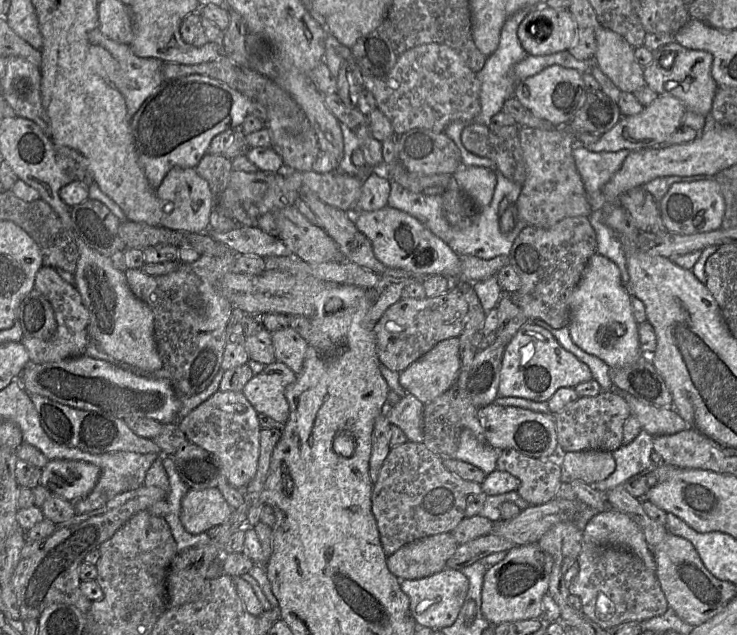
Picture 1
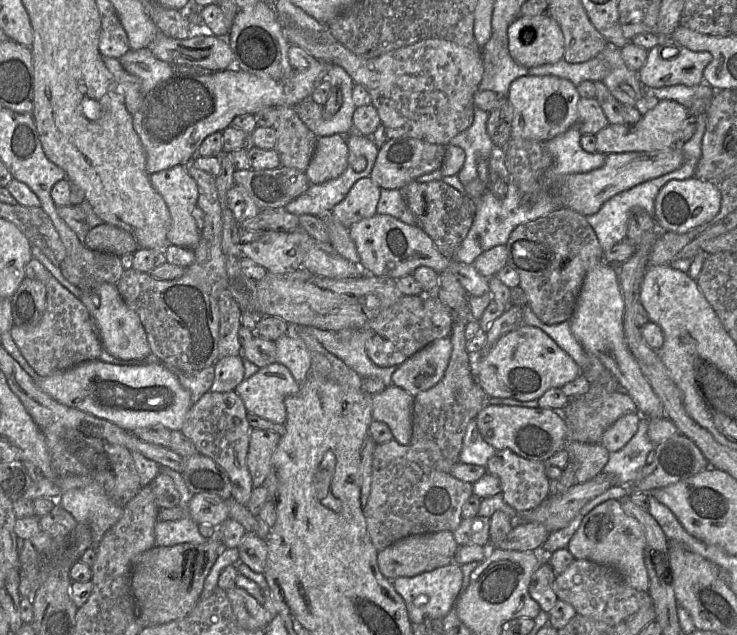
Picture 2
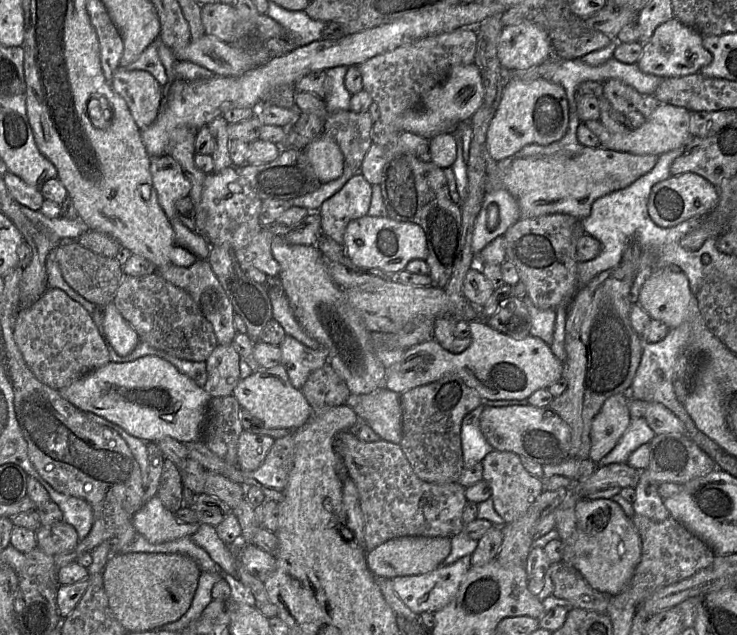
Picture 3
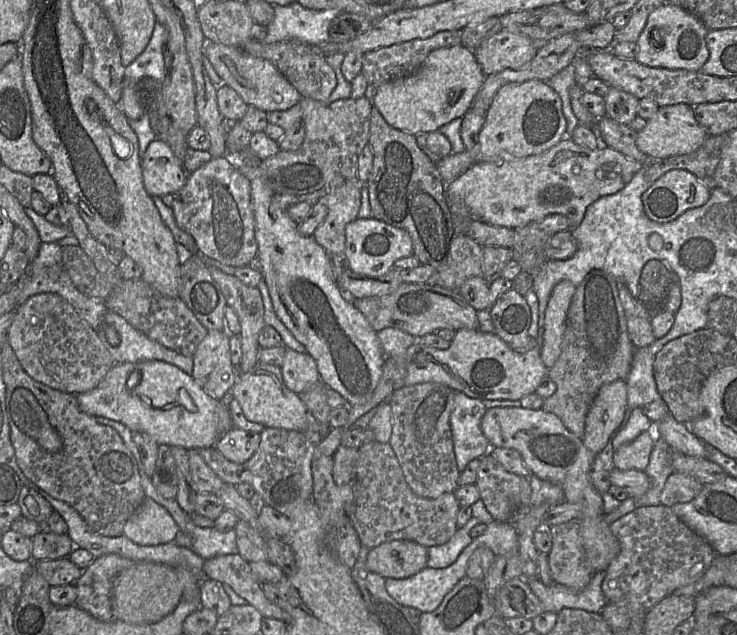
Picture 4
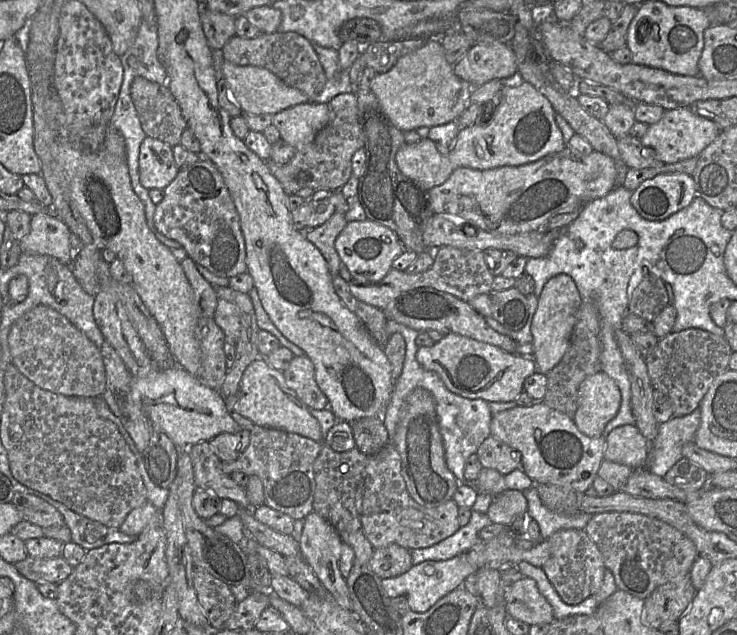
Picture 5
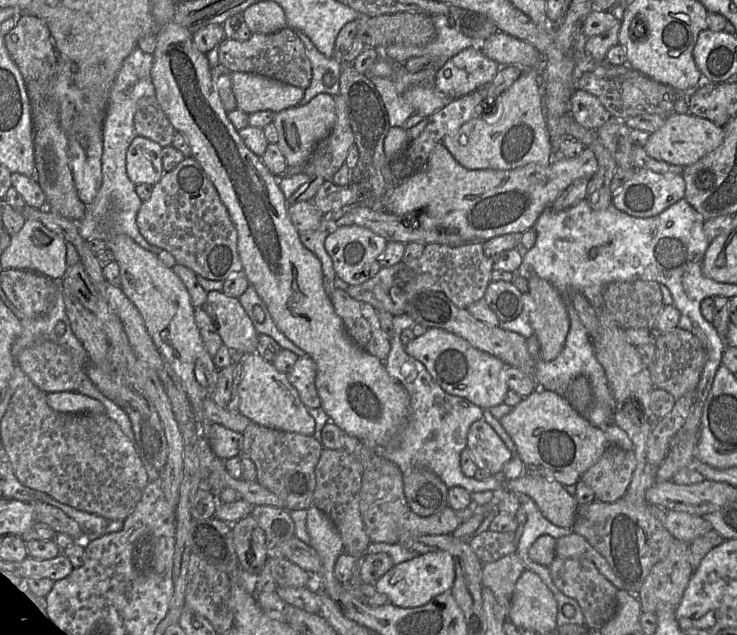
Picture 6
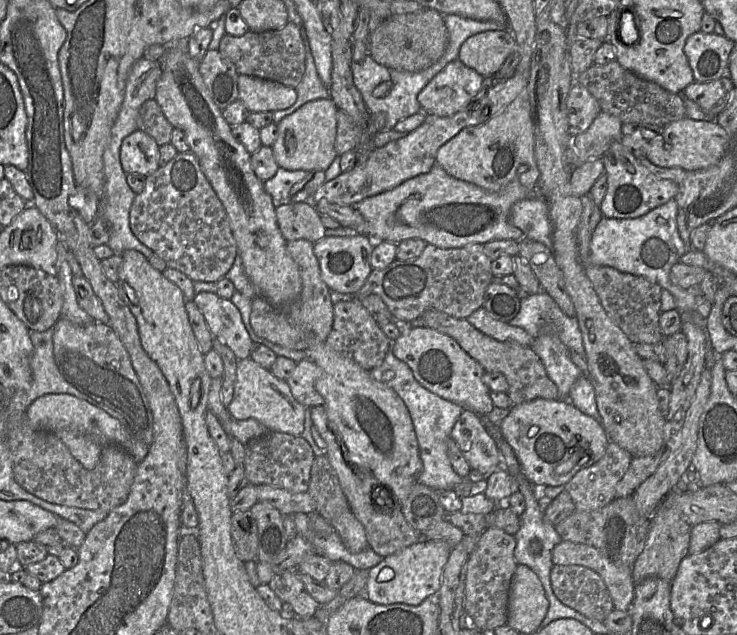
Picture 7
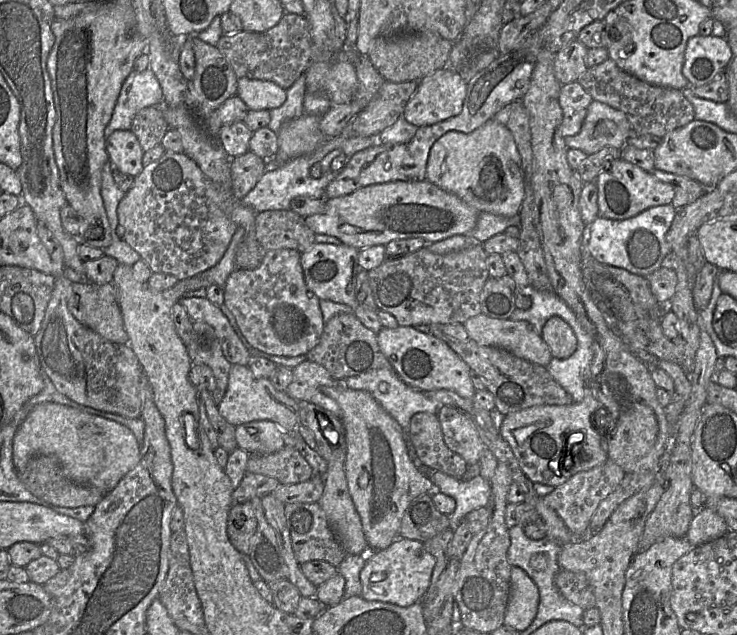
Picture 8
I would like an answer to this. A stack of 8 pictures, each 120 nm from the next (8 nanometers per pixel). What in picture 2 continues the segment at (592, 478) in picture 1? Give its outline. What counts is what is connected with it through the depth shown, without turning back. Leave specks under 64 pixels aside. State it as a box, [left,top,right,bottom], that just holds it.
[565,442,610,484]

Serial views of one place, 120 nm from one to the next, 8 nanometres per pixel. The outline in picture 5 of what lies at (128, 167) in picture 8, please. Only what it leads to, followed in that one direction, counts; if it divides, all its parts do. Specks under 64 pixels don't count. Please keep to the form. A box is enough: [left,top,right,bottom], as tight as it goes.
[139,136,180,190]

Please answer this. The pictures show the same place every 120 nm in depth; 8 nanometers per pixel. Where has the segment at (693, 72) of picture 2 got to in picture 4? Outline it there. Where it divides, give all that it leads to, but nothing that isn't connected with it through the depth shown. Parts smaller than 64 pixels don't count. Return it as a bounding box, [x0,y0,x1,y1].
[636,3,709,71]

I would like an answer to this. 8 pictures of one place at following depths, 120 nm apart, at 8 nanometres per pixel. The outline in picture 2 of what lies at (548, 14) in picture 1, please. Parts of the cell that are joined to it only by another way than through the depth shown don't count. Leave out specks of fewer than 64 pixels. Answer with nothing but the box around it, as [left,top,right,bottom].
[508,14,564,68]

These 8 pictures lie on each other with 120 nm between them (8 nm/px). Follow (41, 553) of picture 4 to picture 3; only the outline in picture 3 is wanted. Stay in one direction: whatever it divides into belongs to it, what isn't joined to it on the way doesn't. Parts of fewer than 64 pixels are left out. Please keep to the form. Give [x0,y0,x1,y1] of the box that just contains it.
[35,521,79,556]

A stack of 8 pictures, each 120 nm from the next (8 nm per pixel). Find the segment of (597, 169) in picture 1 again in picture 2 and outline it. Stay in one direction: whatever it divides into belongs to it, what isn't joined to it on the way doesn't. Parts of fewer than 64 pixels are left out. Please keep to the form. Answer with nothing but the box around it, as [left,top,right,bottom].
[544,124,606,180]

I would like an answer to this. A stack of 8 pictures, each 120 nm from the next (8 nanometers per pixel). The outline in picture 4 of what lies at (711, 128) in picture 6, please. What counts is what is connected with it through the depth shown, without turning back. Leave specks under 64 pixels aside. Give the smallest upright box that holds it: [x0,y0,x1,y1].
[636,104,708,159]

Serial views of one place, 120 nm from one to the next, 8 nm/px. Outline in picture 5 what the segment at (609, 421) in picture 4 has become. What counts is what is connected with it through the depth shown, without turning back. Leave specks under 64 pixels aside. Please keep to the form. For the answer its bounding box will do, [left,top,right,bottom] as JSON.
[573,371,621,437]

